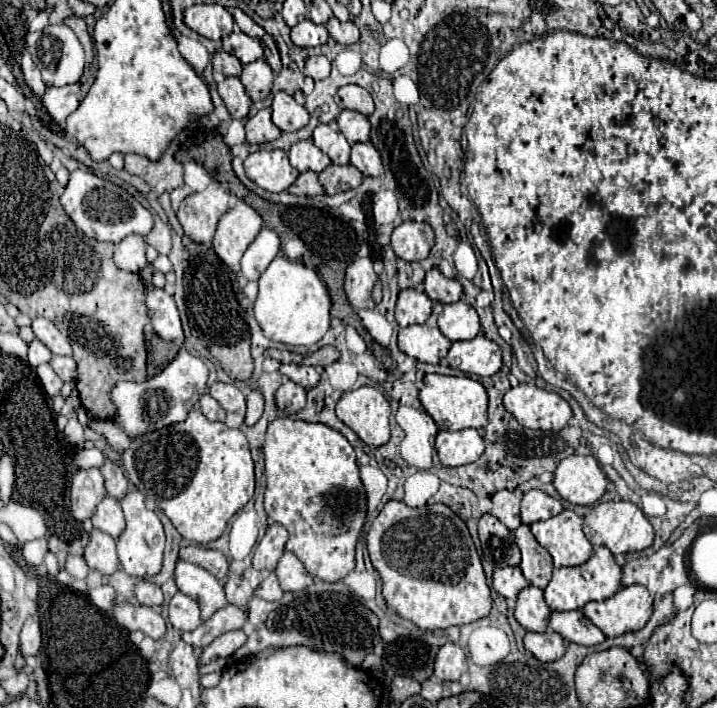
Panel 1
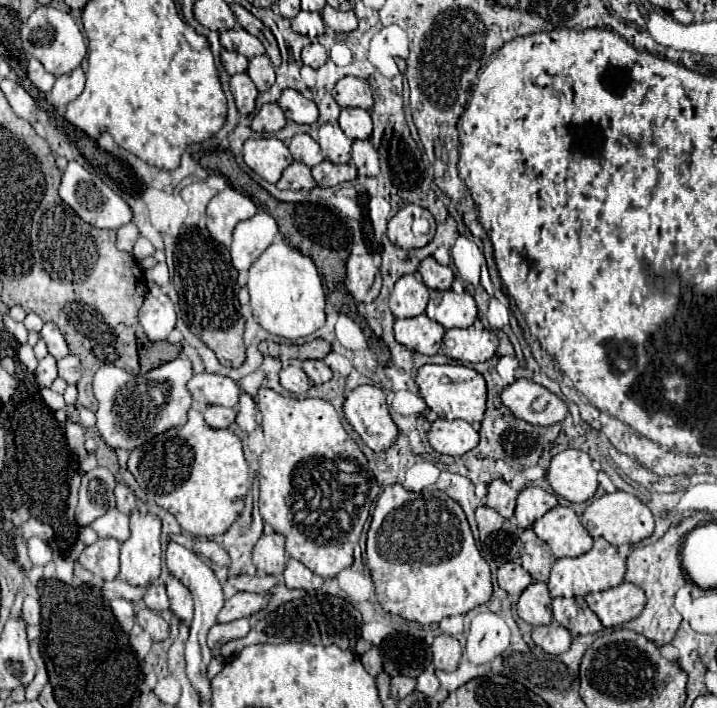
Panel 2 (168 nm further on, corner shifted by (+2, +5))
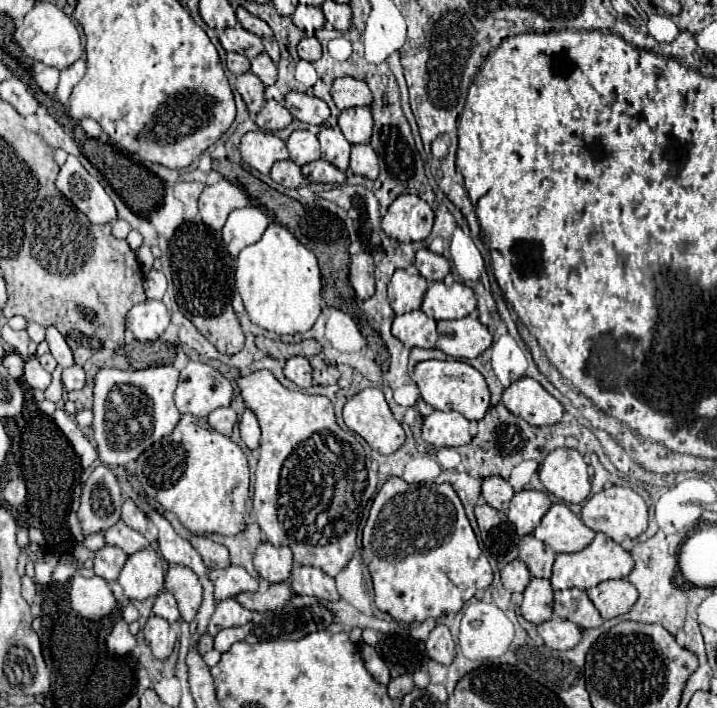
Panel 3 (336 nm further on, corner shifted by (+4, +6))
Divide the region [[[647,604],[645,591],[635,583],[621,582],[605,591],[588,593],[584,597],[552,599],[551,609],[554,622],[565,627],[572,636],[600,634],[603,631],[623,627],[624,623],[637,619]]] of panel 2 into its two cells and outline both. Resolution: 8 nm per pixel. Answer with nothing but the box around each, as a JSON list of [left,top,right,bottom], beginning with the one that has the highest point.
[[584,582,647,631],[552,597,604,636]]

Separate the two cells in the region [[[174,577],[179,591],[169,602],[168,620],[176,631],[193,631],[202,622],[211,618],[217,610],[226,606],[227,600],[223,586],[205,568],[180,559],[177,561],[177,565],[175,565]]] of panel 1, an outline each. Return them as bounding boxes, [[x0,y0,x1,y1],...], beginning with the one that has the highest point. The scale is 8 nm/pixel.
[[174,559,227,621],[168,591,204,631]]

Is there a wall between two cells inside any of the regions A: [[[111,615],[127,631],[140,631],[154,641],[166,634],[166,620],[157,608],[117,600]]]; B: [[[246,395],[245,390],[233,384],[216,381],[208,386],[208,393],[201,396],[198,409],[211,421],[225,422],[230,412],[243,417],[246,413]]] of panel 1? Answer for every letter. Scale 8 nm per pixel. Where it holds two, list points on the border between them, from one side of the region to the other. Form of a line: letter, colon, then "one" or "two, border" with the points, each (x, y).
A: one
B: two, border (208, 392), (218, 403), (226, 413)

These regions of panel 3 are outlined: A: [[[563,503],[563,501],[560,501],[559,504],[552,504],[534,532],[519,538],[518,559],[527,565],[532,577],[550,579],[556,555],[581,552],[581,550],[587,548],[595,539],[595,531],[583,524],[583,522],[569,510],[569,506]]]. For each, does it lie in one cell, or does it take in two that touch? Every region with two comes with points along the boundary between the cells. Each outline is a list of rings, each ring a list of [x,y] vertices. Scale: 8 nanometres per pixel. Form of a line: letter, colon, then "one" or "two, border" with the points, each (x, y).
A: two, border (533, 533), (545, 543), (556, 554)

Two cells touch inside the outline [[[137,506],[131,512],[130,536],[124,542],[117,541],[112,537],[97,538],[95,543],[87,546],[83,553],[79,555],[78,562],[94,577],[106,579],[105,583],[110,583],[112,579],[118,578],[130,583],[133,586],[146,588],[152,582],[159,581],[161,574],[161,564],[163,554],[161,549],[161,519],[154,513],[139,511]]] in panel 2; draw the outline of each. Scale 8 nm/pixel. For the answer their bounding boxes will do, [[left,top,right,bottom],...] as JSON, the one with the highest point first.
[[118,506,163,588],[77,537,120,583]]

